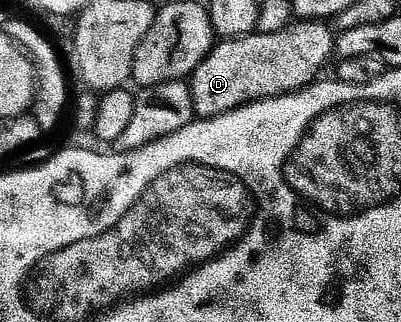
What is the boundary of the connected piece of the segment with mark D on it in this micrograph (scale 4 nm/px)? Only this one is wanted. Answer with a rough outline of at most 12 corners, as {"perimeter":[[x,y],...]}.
{"perimeter":[[320,19],[224,39],[192,72],[196,117],[307,89],[334,57]]}

